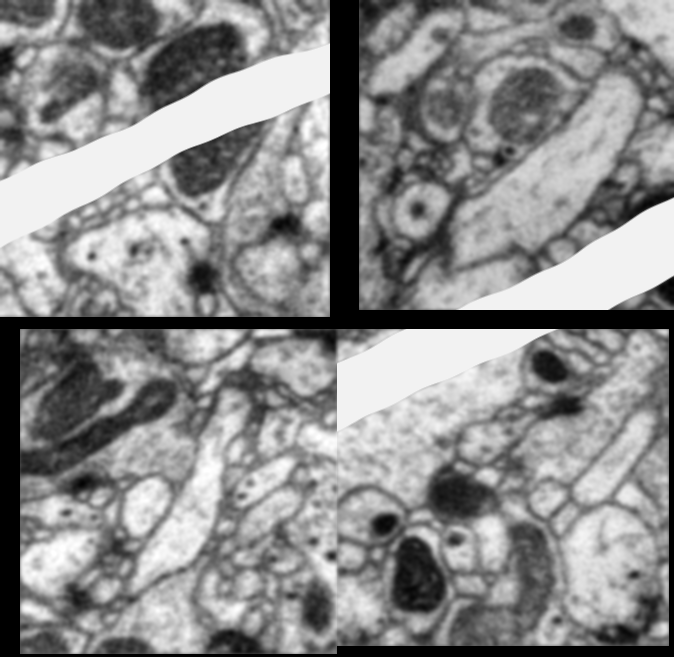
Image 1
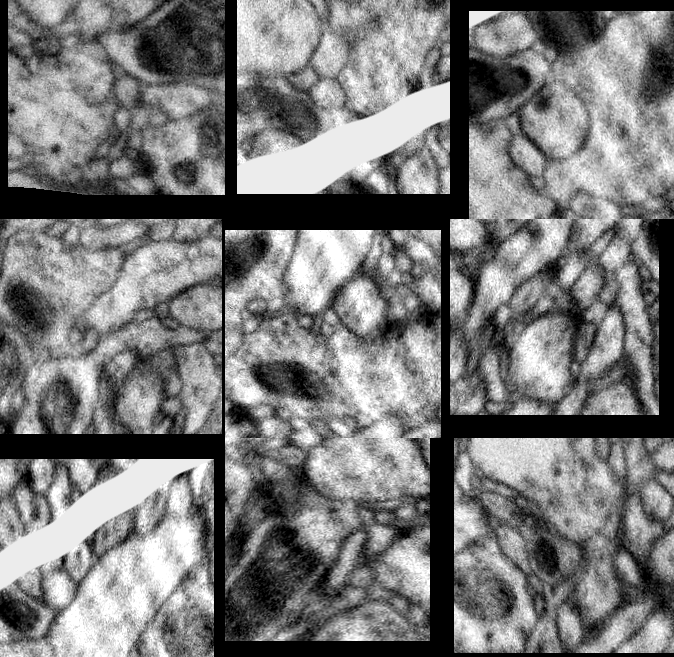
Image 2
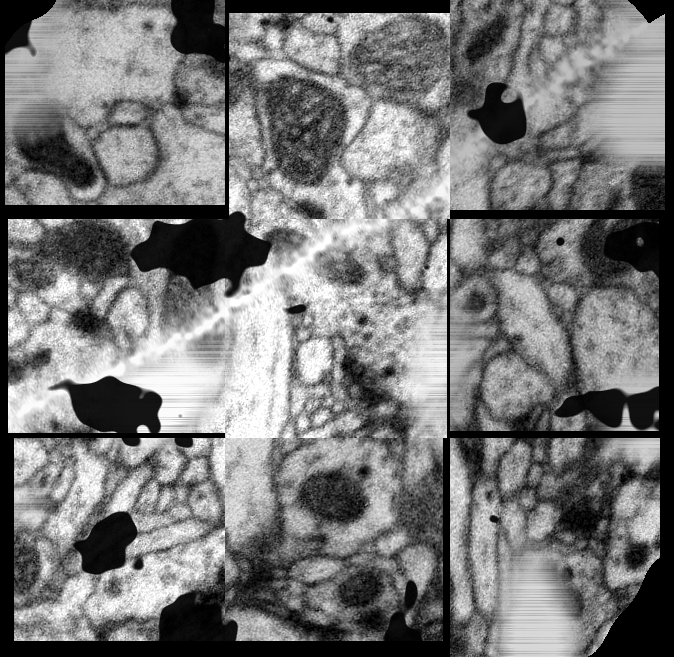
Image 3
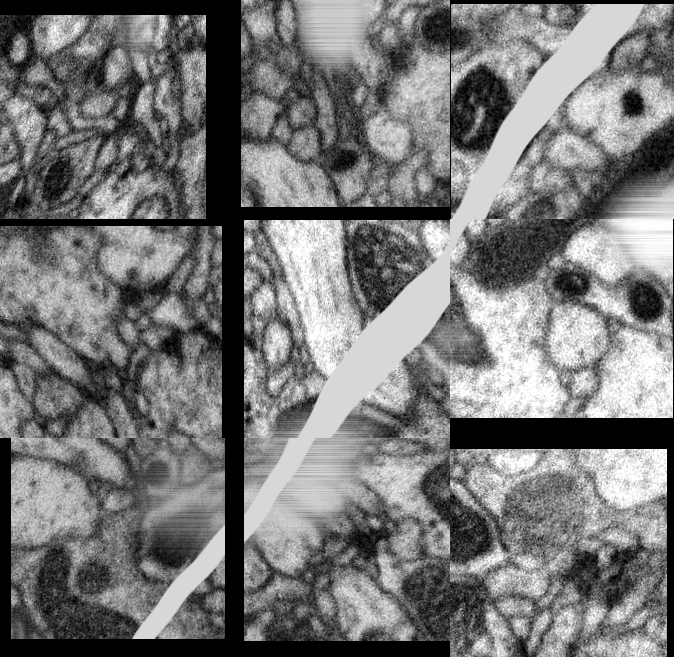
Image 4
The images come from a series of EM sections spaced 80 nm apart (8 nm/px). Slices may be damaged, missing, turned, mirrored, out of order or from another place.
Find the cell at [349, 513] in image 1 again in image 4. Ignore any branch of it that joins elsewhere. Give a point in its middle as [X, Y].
[578, 337]

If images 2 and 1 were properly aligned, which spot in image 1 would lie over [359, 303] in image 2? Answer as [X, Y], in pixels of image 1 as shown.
[418, 212]

